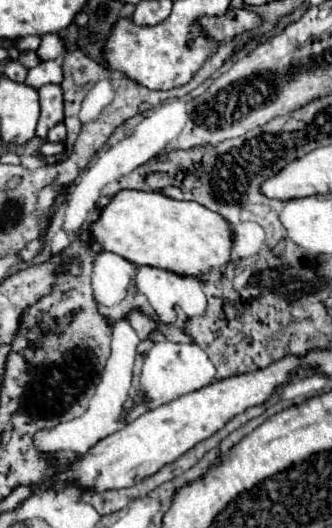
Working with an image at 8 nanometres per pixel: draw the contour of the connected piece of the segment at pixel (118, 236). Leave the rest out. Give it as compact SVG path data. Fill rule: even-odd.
M124 189L116 193L112 201L100 211L98 219L90 223L90 237L104 251L116 253L136 265L150 265L178 275L200 275L208 273L214 265L230 263L230 227L218 213L206 209L196 201L178 201L156 191Z

